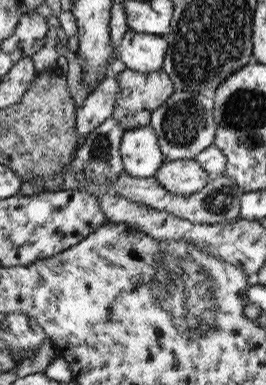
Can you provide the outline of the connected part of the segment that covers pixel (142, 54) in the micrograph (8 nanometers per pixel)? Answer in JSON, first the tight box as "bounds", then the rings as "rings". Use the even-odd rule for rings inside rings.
{"bounds":[119,28,168,73],"rings":[[[130,28],[122,39],[119,67],[126,67],[141,73],[152,73],[163,68],[168,53],[168,40],[164,36],[135,33]]]}

